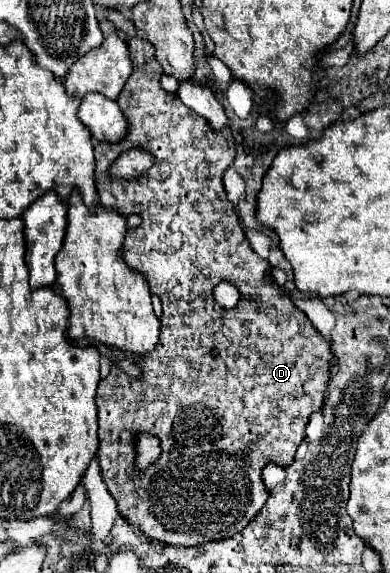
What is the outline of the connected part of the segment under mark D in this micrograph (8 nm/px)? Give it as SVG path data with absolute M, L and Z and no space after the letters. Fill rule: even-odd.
M136 37L128 41L128 49L130 49L130 59L132 59L132 77L128 79L122 95L118 97L118 105L124 111L124 115L128 117L130 123L130 133L124 141L120 143L98 143L94 147L94 155L96 155L96 189L98 189L98 197L100 203L109 208L113 208L120 214L128 216L136 213L142 217L140 227L136 229L128 229L124 243L122 243L122 253L120 257L124 259L124 263L134 271L134 273L142 273L150 285L150 293L158 295L162 305L164 305L164 315L160 319L162 323L162 333L160 333L160 343L154 351L154 355L150 355L150 359L146 359L146 363L136 363L136 367L142 371L142 377L130 377L126 375L116 363L110 369L110 375L100 381L98 385L98 393L96 393L96 405L98 405L98 437L100 437L100 449L98 449L98 463L100 463L100 471L102 471L102 479L110 491L110 495L114 497L114 501L118 503L118 513L130 523L136 525L140 531L144 531L146 535L150 535L152 539L164 541L168 545L178 545L178 547L194 547L194 545L202 545L202 543L210 543L210 541L222 541L228 539L236 533L240 533L264 507L266 499L270 497L268 489L262 483L262 469L268 463L276 463L280 467L288 467L294 461L294 453L298 449L298 445L302 443L302 439L306 437L304 429L312 417L312 413L322 409L324 403L324 391L330 379L330 369L332 369L332 351L330 351L330 343L314 329L314 325L310 323L310 319L294 305L294 301L290 299L290 295L278 287L276 283L270 281L270 263L266 259L262 259L258 253L254 253L254 249L250 247L244 229L238 221L238 213L234 209L234 205L228 201L224 185L222 185L222 175L228 169L228 165L232 165L234 161L234 139L228 127L224 127L222 131L212 131L208 121L204 117L200 117L198 113L194 113L192 109L188 109L178 95L168 93L160 87L158 79L162 75L162 67L158 65L158 61L154 59L154 47L150 47L150 41L144 37ZM130 149L142 149L146 153L150 153L154 157L154 165L134 177L134 179L122 179L122 177L112 177L110 175L110 165L114 163L114 159L118 159L124 151ZM220 281L230 281L238 291L240 291L240 303L234 309L224 309L220 307L214 297L212 297L212 289L220 283ZM134 431L150 431L152 435L158 435L162 441L162 459L158 459L158 463L150 469L146 469L146 473L138 475L134 471Z

